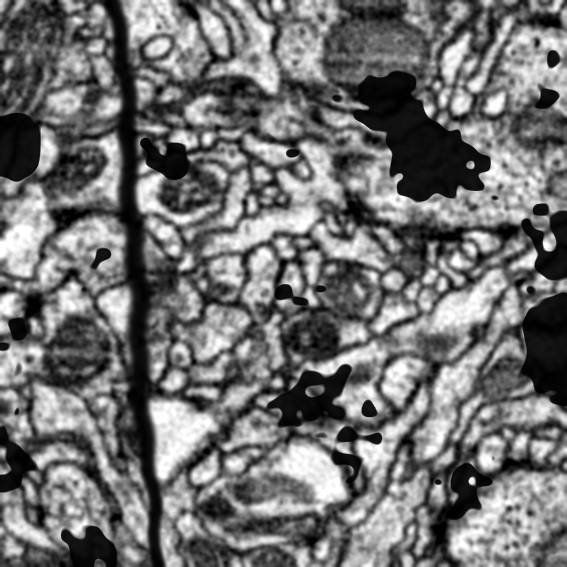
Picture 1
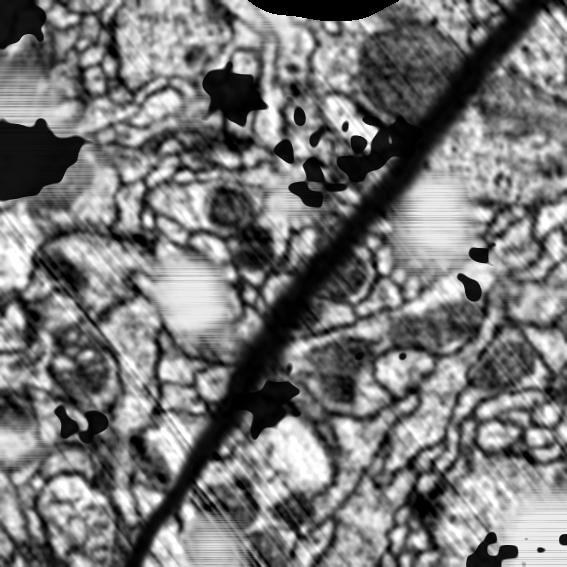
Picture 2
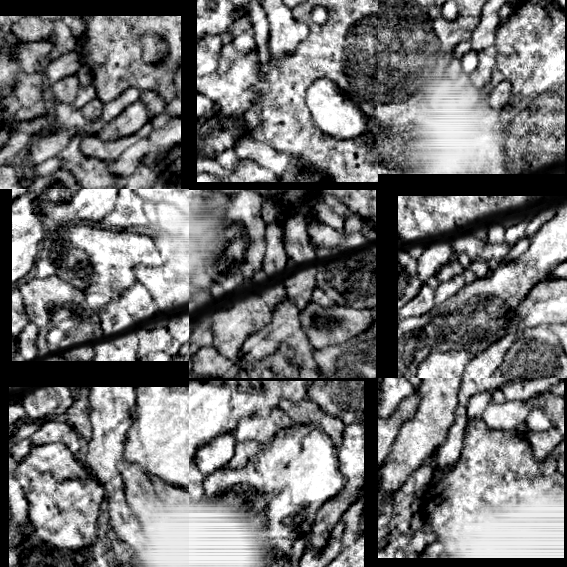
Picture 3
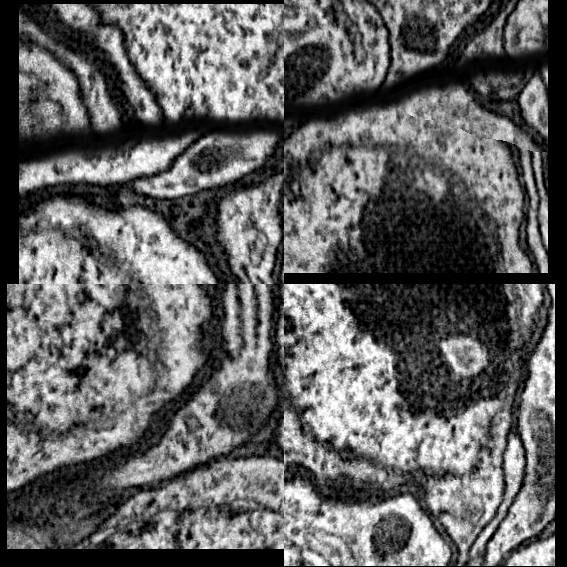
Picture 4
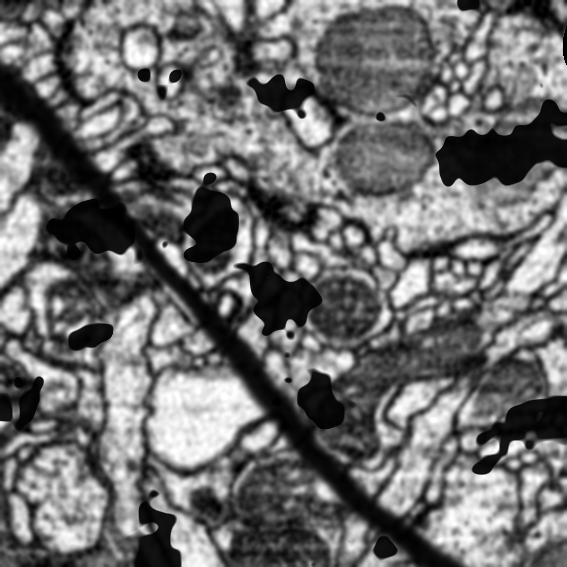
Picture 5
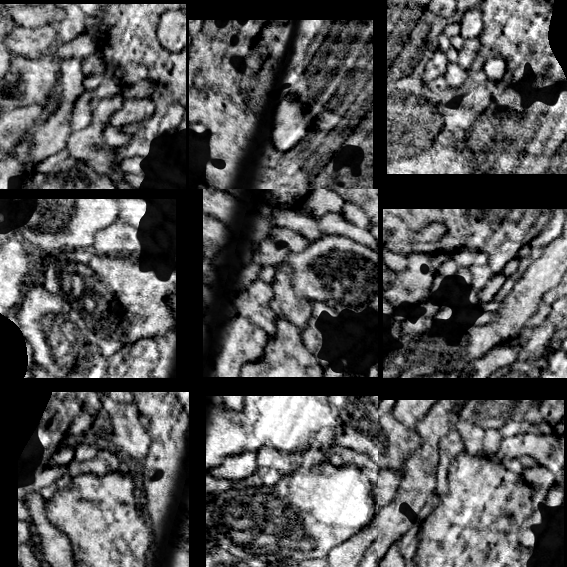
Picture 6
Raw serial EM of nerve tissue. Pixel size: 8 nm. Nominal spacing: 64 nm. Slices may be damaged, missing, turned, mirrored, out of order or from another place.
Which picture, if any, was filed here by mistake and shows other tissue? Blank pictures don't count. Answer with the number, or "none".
4

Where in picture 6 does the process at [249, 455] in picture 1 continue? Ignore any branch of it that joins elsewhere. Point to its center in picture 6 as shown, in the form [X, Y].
[265, 478]

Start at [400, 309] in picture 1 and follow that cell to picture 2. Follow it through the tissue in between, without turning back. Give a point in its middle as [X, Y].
[387, 295]

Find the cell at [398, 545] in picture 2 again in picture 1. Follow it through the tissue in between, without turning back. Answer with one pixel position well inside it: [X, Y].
[408, 562]

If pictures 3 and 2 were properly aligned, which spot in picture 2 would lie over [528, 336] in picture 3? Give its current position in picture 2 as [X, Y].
[502, 340]

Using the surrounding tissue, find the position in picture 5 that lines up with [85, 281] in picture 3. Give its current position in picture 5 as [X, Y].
[89, 267]

